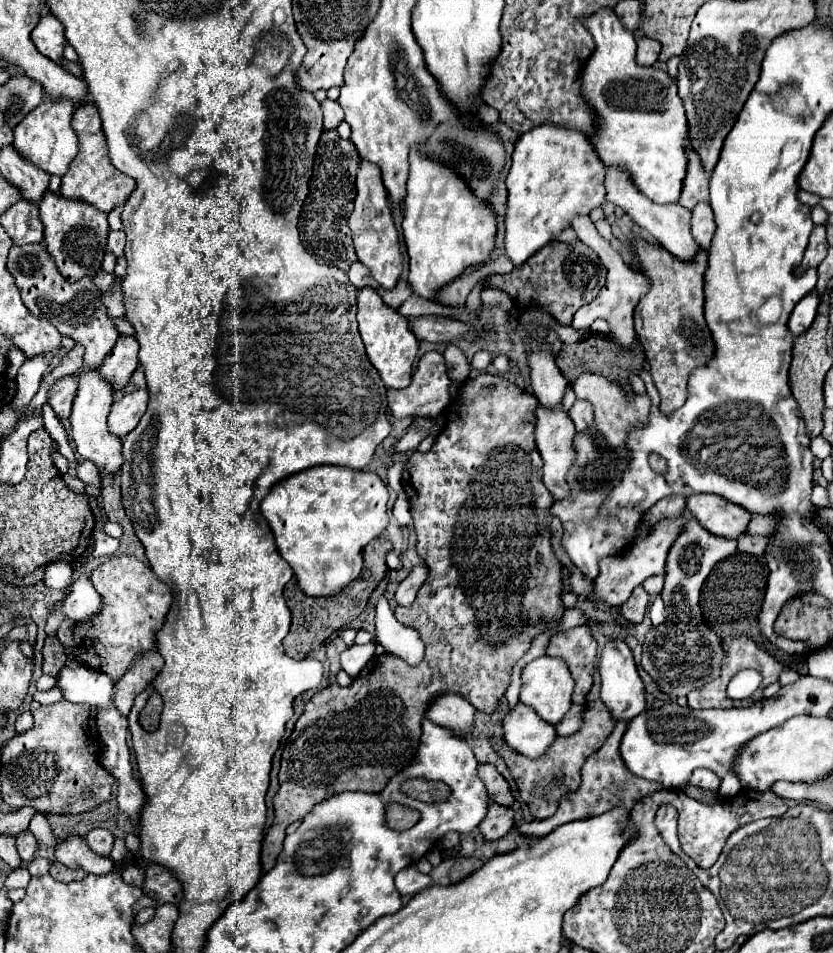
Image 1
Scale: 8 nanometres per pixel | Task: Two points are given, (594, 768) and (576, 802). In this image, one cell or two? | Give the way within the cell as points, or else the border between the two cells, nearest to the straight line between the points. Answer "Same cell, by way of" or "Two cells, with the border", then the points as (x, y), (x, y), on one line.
Same cell, by way of (586, 785)

